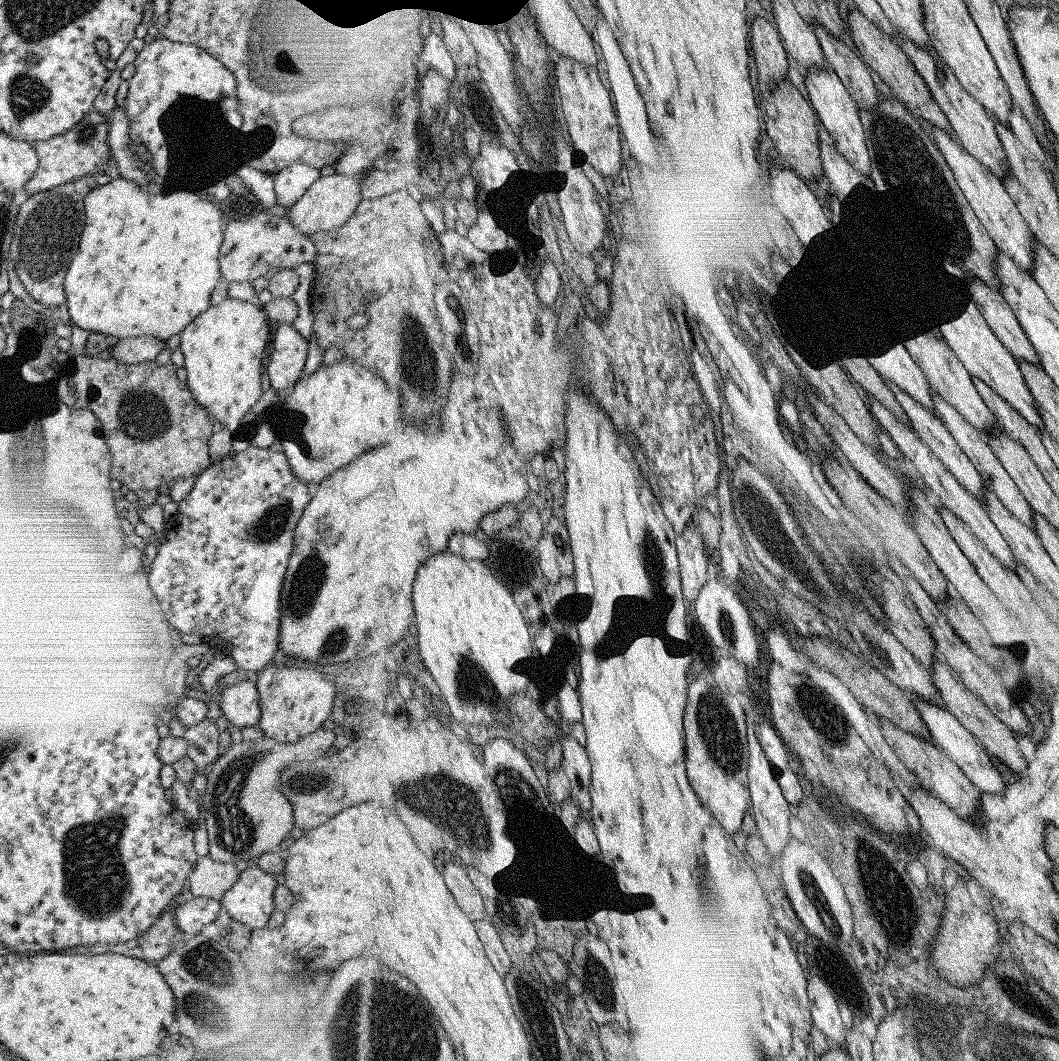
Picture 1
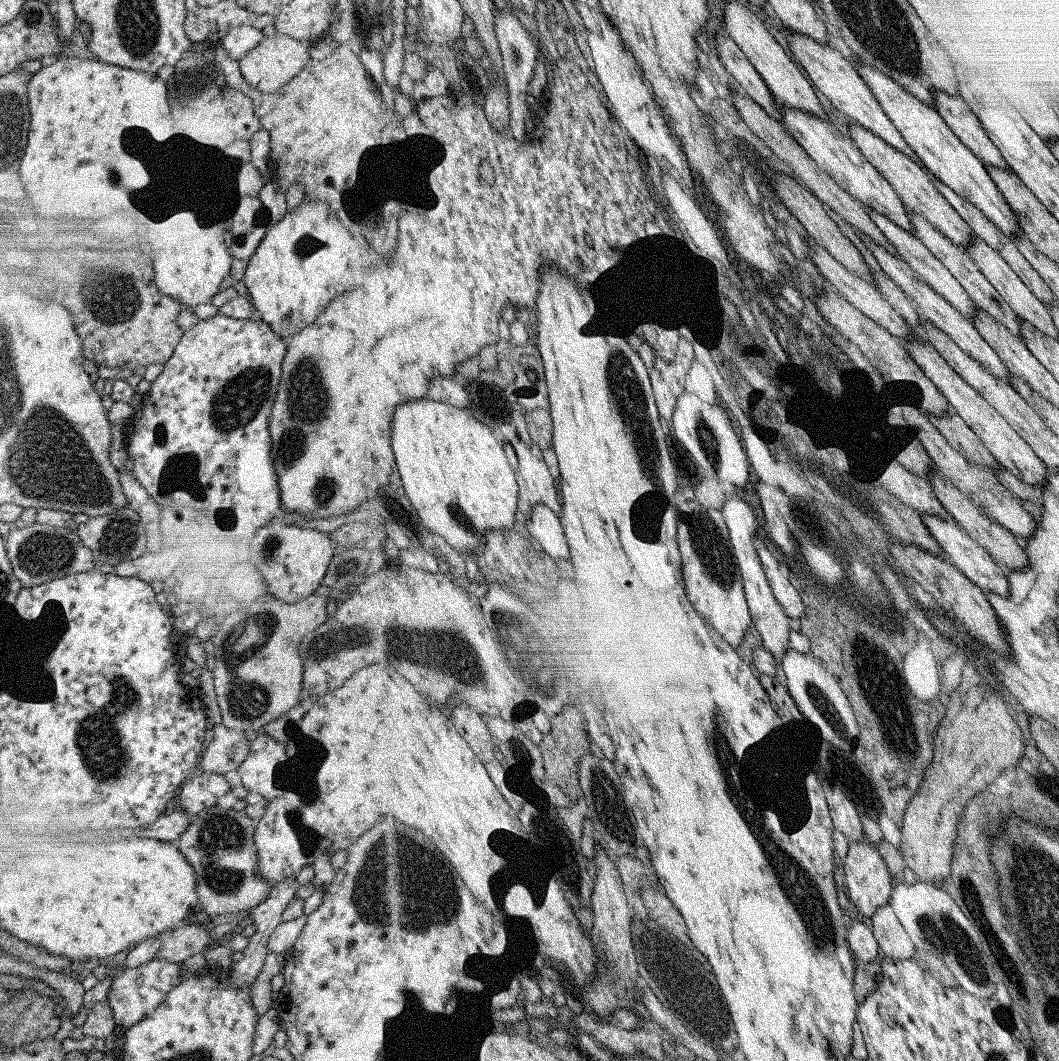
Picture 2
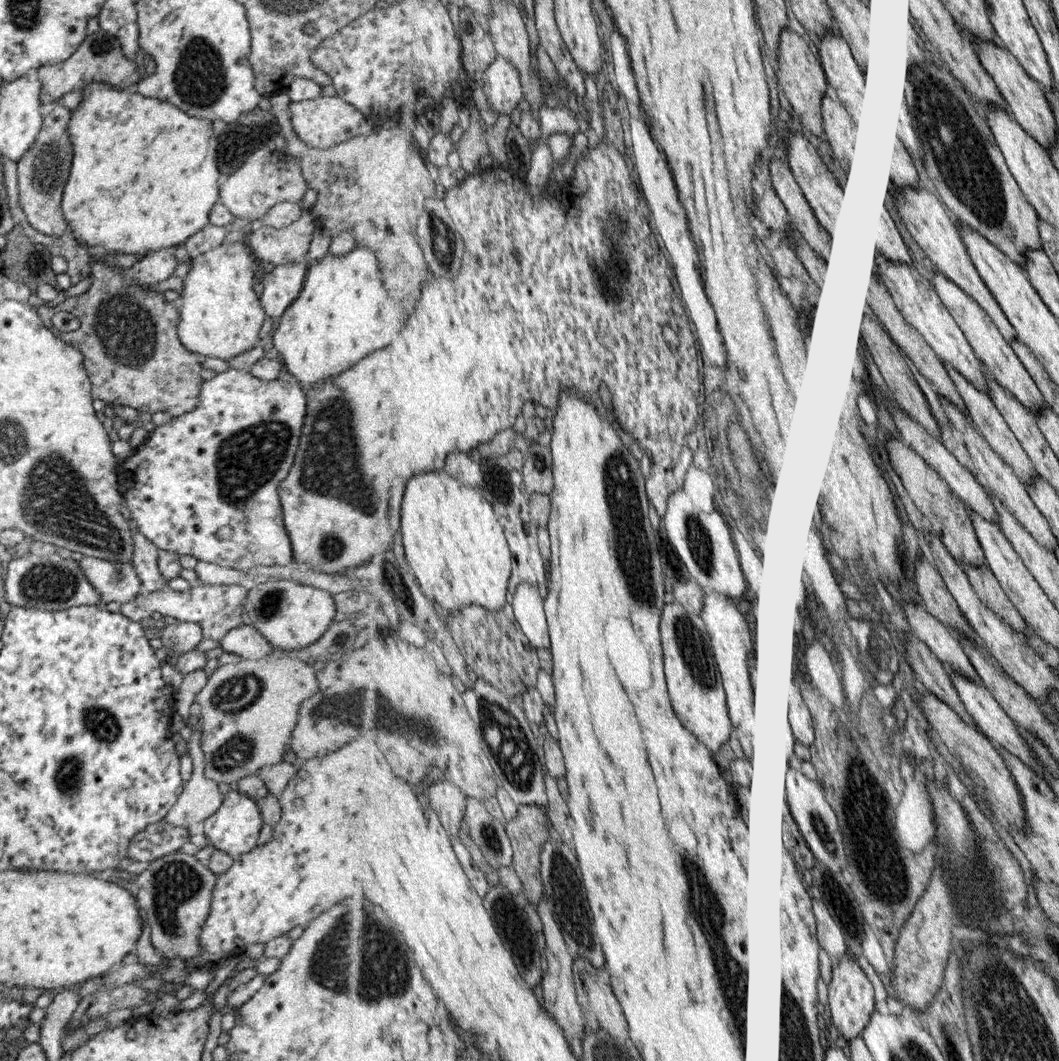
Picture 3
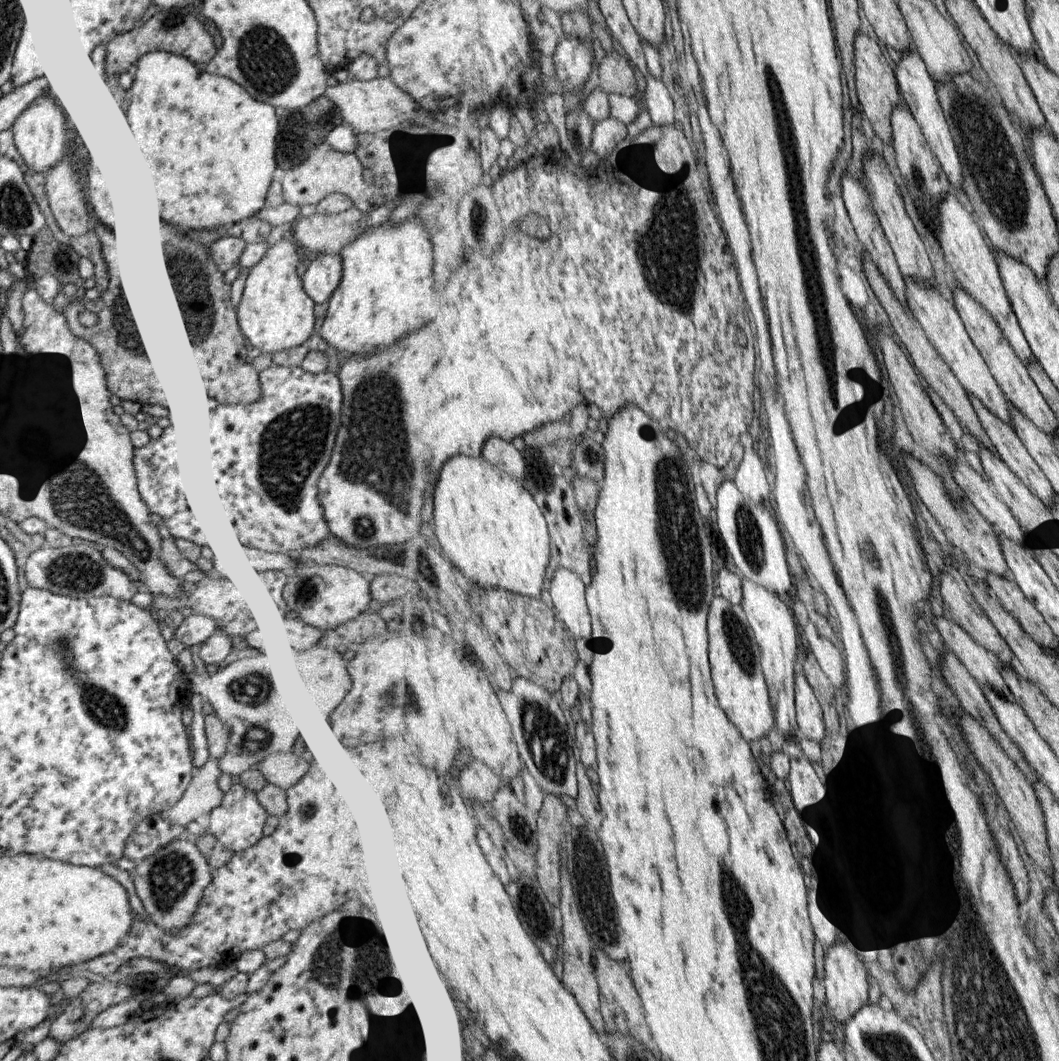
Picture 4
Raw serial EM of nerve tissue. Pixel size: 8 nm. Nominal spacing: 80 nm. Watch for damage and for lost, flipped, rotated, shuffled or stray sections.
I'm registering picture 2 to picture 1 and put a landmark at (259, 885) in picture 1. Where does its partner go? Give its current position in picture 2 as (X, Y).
(274, 756)

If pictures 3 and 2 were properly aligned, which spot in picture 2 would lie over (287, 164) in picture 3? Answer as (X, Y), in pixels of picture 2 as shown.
(235, 103)

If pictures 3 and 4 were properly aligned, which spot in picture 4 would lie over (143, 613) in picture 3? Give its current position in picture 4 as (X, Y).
(159, 608)

